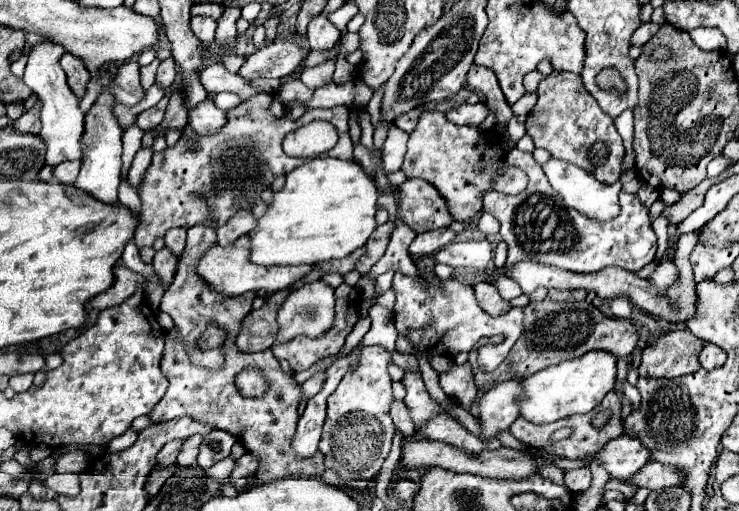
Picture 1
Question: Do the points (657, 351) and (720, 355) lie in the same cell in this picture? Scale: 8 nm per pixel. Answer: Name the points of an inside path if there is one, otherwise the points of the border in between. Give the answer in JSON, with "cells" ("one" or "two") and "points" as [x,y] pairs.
{"cells":"two","points":[[701,368],[698,358],[701,349],[704,347],[704,344],[706,342]]}

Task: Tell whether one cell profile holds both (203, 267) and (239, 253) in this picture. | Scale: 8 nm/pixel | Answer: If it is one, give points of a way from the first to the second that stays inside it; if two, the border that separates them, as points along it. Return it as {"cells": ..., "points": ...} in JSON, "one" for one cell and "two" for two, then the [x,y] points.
{"cells":"one","points":[[226,269]]}

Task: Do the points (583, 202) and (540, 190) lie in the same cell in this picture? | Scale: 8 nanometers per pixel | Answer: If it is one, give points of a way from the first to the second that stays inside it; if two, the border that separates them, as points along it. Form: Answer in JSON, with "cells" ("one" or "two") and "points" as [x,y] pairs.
{"cells":"two","points":[[543,167],[552,188],[561,196],[566,206],[575,208],[586,218],[600,224],[611,223],[612,220],[615,220],[620,215],[620,190]]}

